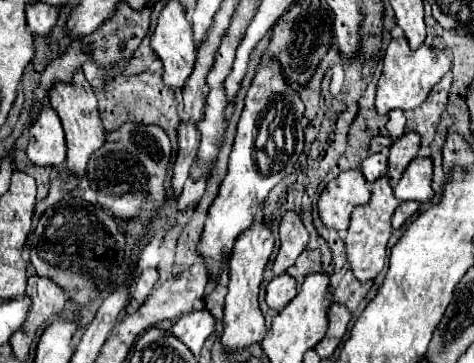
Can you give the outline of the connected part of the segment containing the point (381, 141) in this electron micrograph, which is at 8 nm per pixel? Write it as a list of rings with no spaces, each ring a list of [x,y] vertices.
[[[376,136],[376,138],[372,138],[372,142],[370,142],[370,154],[386,152],[390,144],[392,144],[392,138],[388,138],[388,136]]]

